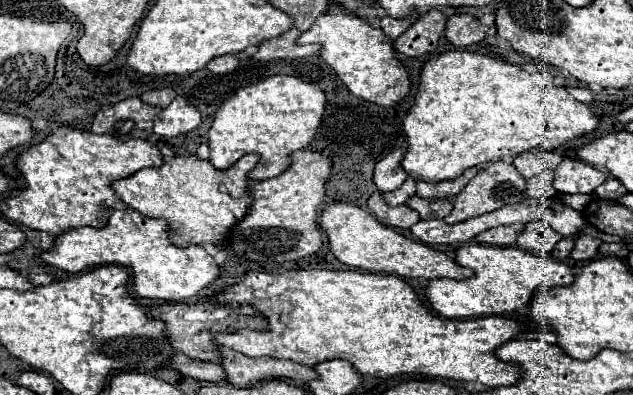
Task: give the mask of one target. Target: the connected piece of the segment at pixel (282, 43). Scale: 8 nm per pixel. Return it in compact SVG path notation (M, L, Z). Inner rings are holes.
M292 27L274 39L262 41L258 45L258 51L254 53L254 59L256 61L276 61L276 59L298 59L306 55L318 55L320 47L316 45L296 45L296 35L300 35L300 31Z

